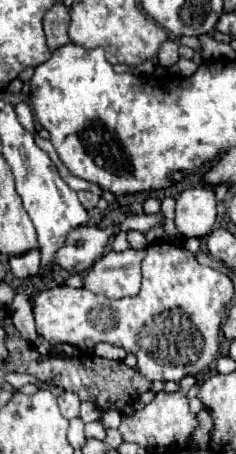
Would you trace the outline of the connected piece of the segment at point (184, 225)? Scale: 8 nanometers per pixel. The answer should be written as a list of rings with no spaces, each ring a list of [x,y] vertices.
[[[210,186],[188,188],[176,200],[176,230],[184,238],[202,238],[212,232],[216,200]]]

